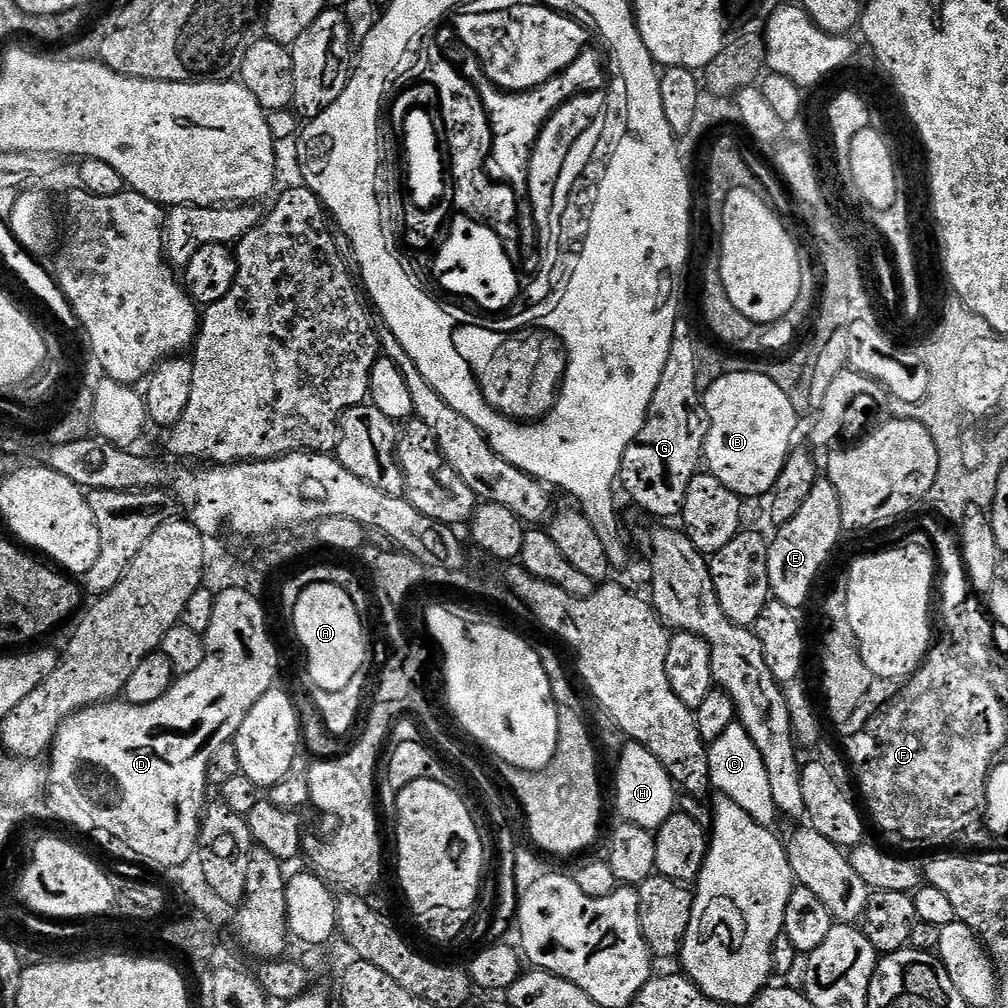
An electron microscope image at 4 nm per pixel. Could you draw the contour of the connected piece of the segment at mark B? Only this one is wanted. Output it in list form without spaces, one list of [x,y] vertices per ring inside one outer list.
[[[759,370],[725,372],[711,383],[702,392],[702,416],[708,419],[708,433],[702,436],[703,467],[738,498],[759,498],[774,486],[788,460],[797,405]]]

